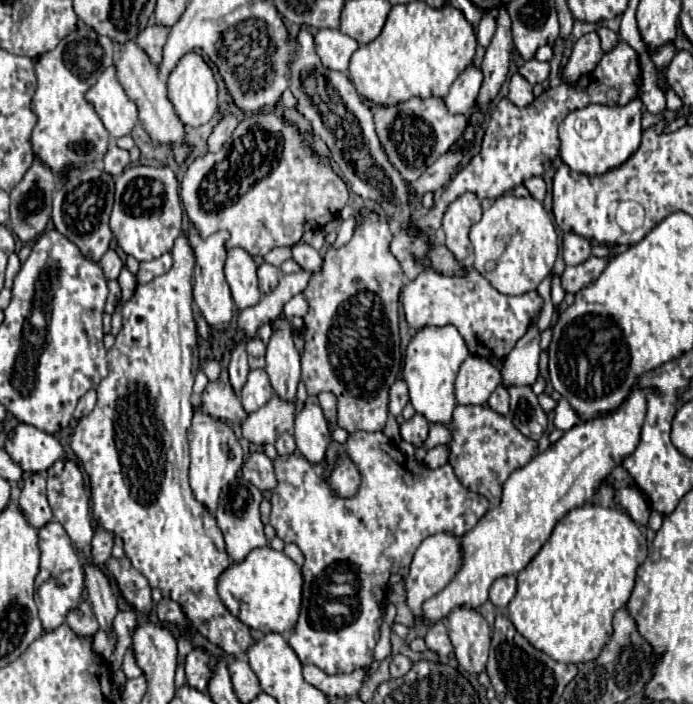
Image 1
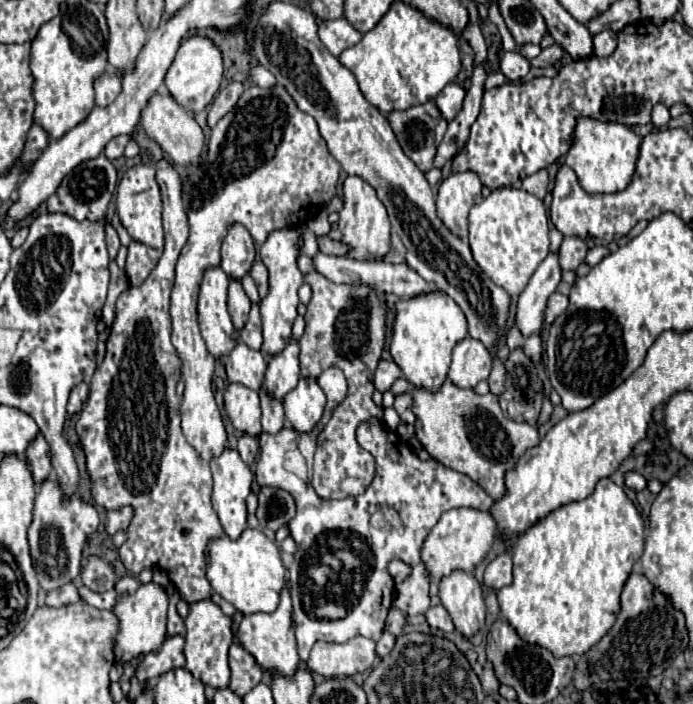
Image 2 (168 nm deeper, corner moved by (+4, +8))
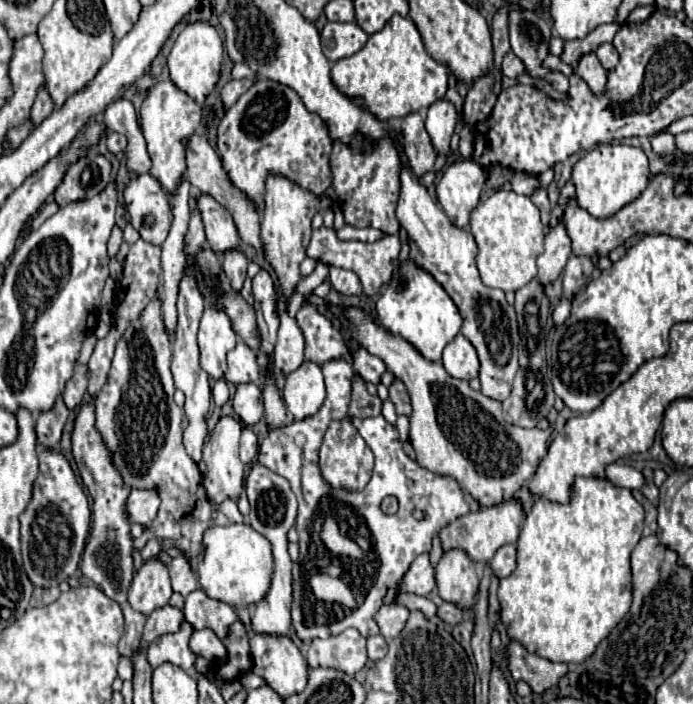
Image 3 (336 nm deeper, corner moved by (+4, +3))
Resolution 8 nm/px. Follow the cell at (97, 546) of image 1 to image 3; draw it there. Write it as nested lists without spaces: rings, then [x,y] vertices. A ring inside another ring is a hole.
[[[134,489],[126,501],[126,517],[130,523],[140,523],[148,527],[152,519],[156,517],[160,499],[156,491],[146,491],[146,489]]]

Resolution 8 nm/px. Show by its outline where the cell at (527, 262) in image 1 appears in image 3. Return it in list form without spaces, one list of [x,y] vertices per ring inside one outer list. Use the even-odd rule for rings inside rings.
[[[504,189],[496,191],[472,211],[470,233],[478,245],[476,265],[484,285],[502,291],[518,291],[536,277],[536,257],[544,253],[544,229],[540,211],[530,197]]]

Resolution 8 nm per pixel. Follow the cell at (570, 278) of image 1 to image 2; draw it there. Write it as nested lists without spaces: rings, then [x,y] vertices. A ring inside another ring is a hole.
[[[596,246],[596,248],[592,248],[592,250],[588,250],[588,256],[586,256],[586,262],[590,264],[590,266],[594,266],[594,264],[598,264],[604,256],[608,256],[610,254],[610,250],[608,248],[604,248],[604,246]]]

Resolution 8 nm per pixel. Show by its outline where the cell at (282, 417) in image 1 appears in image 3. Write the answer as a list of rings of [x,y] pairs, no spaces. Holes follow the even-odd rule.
[[[282,313],[280,317],[280,329],[278,329],[278,341],[274,347],[274,369],[276,373],[290,375],[298,365],[304,361],[304,337],[302,331],[288,313]]]

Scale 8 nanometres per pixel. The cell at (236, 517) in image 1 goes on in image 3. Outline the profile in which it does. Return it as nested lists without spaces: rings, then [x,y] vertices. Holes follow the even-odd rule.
[[[222,417],[216,425],[216,429],[212,431],[210,439],[204,445],[202,451],[202,463],[206,465],[206,473],[204,473],[204,481],[202,485],[206,487],[206,493],[210,499],[214,499],[216,505],[220,505],[226,499],[238,499],[240,493],[244,491],[244,463],[238,457],[238,441],[240,441],[240,431],[242,425],[238,419],[234,417]]]

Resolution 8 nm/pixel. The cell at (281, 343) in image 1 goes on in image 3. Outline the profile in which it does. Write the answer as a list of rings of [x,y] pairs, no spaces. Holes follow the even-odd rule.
[[[268,177],[266,181],[266,207],[262,213],[262,251],[266,261],[270,263],[270,267],[276,273],[278,285],[278,299],[276,299],[276,313],[282,315],[288,311],[288,303],[290,297],[296,289],[296,285],[300,283],[302,275],[300,275],[300,263],[306,259],[306,247],[310,243],[310,221],[314,217],[314,213],[328,208],[332,203],[330,197],[316,197],[310,191],[300,189],[298,185],[294,185],[292,181],[284,179],[284,177]]]

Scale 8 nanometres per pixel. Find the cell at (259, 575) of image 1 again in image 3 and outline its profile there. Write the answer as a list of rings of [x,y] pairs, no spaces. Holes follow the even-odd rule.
[[[214,525],[204,533],[204,557],[198,563],[200,585],[208,597],[224,601],[232,607],[258,605],[270,591],[274,575],[274,557],[270,541],[254,531],[250,525]]]

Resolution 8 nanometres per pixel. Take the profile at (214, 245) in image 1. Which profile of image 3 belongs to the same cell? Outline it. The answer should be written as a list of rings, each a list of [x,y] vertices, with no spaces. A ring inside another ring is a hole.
[[[208,305],[200,319],[200,365],[212,377],[220,379],[226,371],[226,353],[234,349],[238,335],[230,325],[226,311],[216,305]]]

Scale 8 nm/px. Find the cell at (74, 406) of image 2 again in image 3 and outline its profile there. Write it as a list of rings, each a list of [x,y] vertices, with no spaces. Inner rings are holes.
[[[84,364],[76,366],[76,373],[74,373],[72,379],[68,381],[66,389],[64,389],[64,403],[68,407],[68,411],[74,411],[82,405],[82,399],[84,399],[84,393],[86,393],[86,385],[88,385],[88,379],[86,379],[88,367]]]

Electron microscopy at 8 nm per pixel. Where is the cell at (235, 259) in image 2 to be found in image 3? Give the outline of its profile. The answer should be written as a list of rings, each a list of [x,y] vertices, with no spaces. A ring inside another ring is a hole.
[[[200,195],[198,207],[204,219],[208,245],[216,255],[224,255],[232,249],[242,249],[242,239],[238,237],[238,229],[226,207],[216,203],[210,195]]]

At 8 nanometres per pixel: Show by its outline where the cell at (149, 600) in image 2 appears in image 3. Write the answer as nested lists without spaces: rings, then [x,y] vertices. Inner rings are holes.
[[[152,559],[146,565],[142,565],[128,589],[130,607],[144,613],[146,617],[156,609],[166,607],[170,597],[170,577],[166,567],[158,559]]]

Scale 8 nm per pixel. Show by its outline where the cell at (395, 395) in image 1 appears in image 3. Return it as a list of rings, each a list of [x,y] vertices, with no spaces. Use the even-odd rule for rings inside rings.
[[[358,349],[356,353],[352,353],[352,367],[356,373],[360,373],[368,383],[378,385],[382,375],[386,373],[386,365],[380,357],[370,355],[366,349]]]

